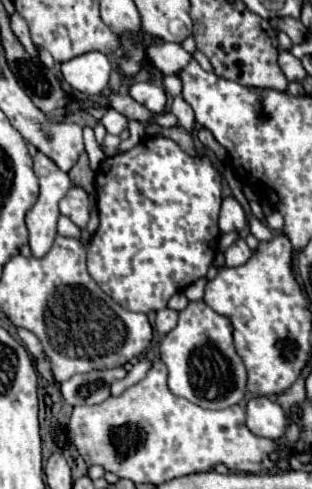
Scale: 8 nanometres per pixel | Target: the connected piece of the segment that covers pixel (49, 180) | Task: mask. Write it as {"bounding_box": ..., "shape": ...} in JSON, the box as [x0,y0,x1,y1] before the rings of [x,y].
{"bounding_box":[26,153,72,257],"shape":[[[44,153],[34,157],[34,173],[40,181],[40,195],[34,207],[26,215],[26,227],[30,231],[30,249],[34,257],[42,257],[52,247],[56,237],[56,221],[60,217],[58,203],[72,185],[68,173],[60,171],[56,163]]]}

